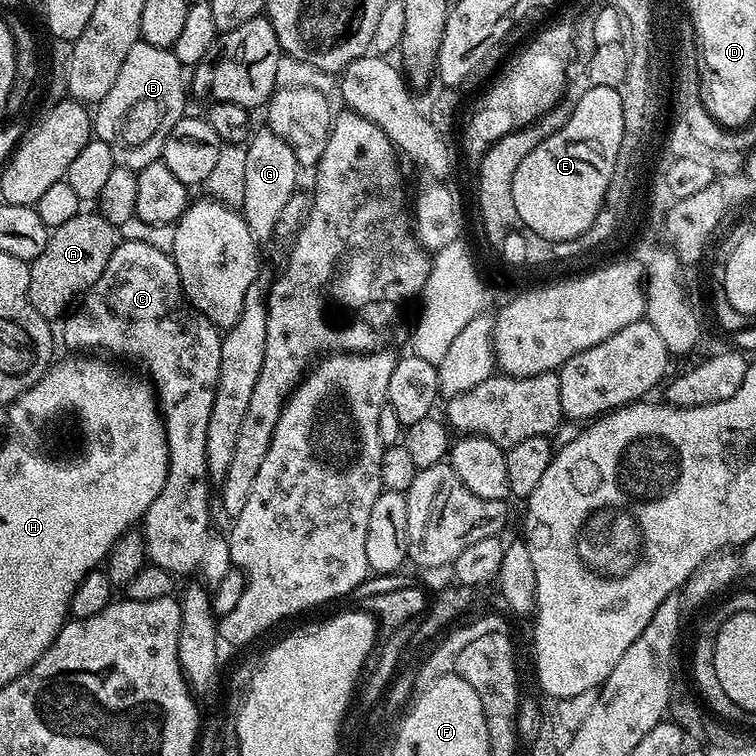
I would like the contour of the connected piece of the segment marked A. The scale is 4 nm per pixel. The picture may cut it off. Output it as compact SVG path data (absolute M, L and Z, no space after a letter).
M82 210L70 218L70 222L51 229L46 250L30 262L28 269L28 297L34 310L38 310L46 321L59 321L90 290L90 286L102 278L102 270L106 270L106 262L110 262L110 254L114 254L117 243L117 225L106 222L106 218L102 218L96 210Z

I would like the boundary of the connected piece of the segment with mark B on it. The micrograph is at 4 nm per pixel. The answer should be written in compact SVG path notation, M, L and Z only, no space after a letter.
M146 43L130 46L130 54L114 78L114 86L94 108L95 139L110 146L121 168L142 169L160 159L160 151L174 126L185 115L186 68L178 62L171 48L159 48Z

